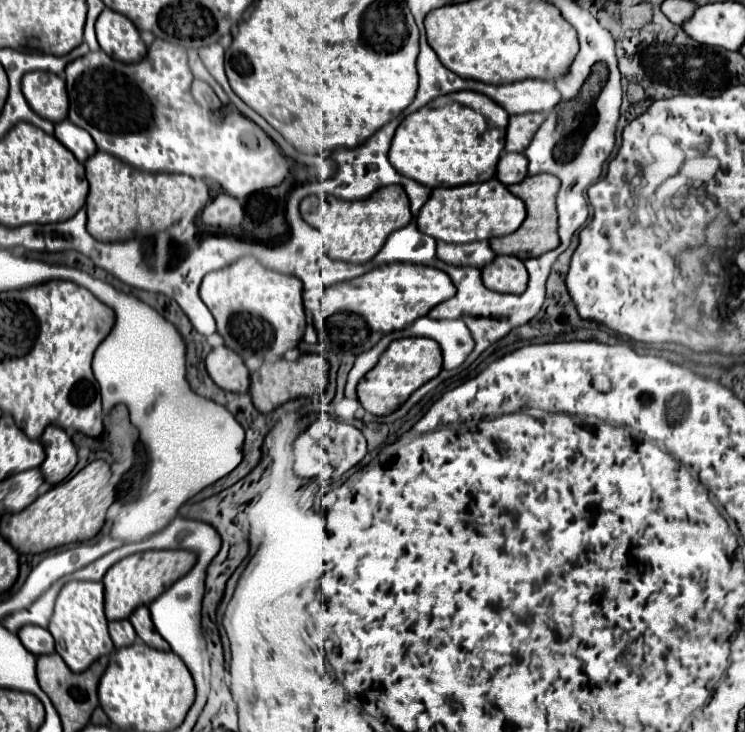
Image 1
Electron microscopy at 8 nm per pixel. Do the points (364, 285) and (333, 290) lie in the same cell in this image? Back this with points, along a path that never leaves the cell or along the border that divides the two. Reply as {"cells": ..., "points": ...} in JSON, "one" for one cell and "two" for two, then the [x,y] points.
{"cells":"one","points":[[349,285]]}

